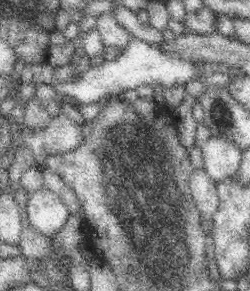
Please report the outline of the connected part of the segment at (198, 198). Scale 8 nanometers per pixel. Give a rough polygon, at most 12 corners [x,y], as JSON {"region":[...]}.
{"region":[[203,168],[189,181],[205,228],[219,206],[217,181]]}

